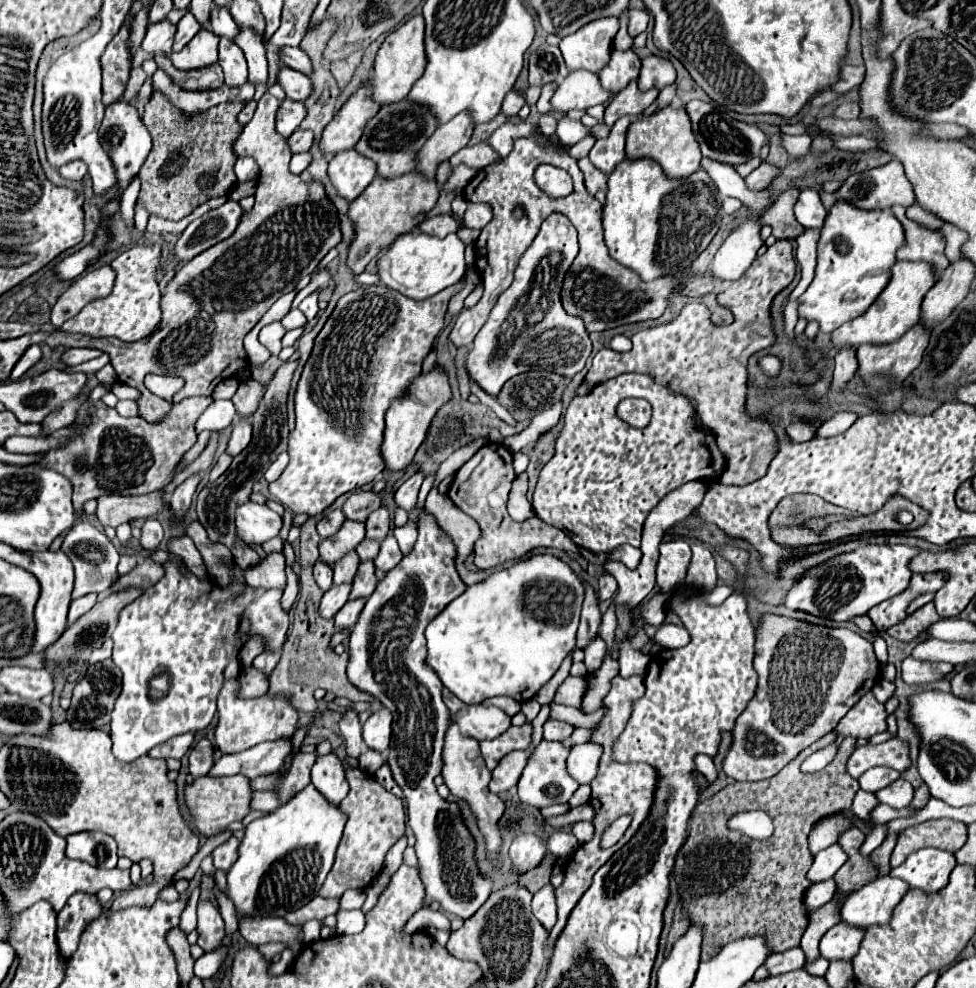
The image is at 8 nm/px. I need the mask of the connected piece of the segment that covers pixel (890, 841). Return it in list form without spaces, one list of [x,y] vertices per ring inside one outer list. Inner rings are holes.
[[[898,831],[890,833],[890,835],[884,839],[884,843],[882,843],[878,849],[874,849],[872,855],[870,855],[872,861],[874,861],[874,865],[878,867],[878,873],[880,873],[880,875],[888,875],[888,873],[890,873],[888,861],[890,861],[890,853],[892,853],[896,841],[898,841]]]

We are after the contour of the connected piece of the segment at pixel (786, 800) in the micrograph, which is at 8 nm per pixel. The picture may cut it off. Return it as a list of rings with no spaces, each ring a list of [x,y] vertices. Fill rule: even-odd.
[[[830,731],[816,743],[812,743],[808,749],[804,749],[794,761],[790,761],[780,773],[776,773],[772,779],[764,781],[754,781],[754,783],[730,783],[726,785],[720,793],[714,797],[700,801],[690,817],[690,835],[682,849],[678,851],[676,865],[674,865],[674,879],[678,883],[678,893],[682,897],[684,913],[688,913],[690,921],[696,921],[704,929],[704,941],[702,941],[702,961],[708,961],[722,949],[728,941],[746,937],[746,935],[766,935],[770,941],[770,947],[776,953],[784,953],[792,947],[800,945],[800,937],[808,925],[808,911],[804,905],[804,893],[812,885],[806,877],[814,855],[808,851],[808,833],[810,827],[826,817],[834,815],[838,811],[850,809],[852,799],[856,795],[858,781],[854,781],[846,773],[846,761],[850,753],[856,749],[856,739],[854,737],[844,737],[842,745],[838,749],[836,759],[822,771],[804,775],[800,773],[800,765],[806,760],[808,755],[814,751],[824,749],[826,745],[836,741],[836,733]],[[762,809],[766,811],[772,821],[774,821],[774,835],[766,841],[756,841],[750,837],[744,837],[738,831],[728,829],[728,819],[740,811],[754,811]]]

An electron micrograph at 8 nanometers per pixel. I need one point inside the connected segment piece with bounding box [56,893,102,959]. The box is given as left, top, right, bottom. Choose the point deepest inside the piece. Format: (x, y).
(80, 909)

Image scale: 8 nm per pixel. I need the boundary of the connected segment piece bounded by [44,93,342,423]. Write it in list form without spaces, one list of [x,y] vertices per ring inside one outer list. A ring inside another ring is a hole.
[[[264,93],[252,121],[234,143],[238,157],[250,155],[260,167],[254,209],[242,215],[232,237],[196,255],[174,275],[162,297],[162,327],[158,331],[138,343],[124,343],[116,337],[86,337],[60,331],[60,325],[74,317],[86,301],[104,297],[112,291],[114,271],[108,265],[84,273],[62,293],[50,311],[54,333],[48,335],[52,341],[46,337],[44,343],[52,349],[58,345],[94,347],[110,355],[118,381],[140,391],[136,403],[138,415],[142,415],[144,421],[158,423],[172,409],[172,403],[194,395],[212,395],[220,379],[236,377],[244,369],[250,369],[252,365],[242,345],[244,335],[236,333],[236,323],[258,323],[282,293],[296,287],[300,273],[312,273],[324,255],[342,241],[338,209],[328,199],[324,185],[320,181],[304,183],[300,175],[290,173],[288,163],[292,151],[274,127],[278,107],[280,101],[270,93]],[[170,333],[172,343],[170,347],[164,347],[166,343],[162,341]],[[148,373],[182,377],[184,387],[172,401],[164,401],[144,387],[144,377]]]

